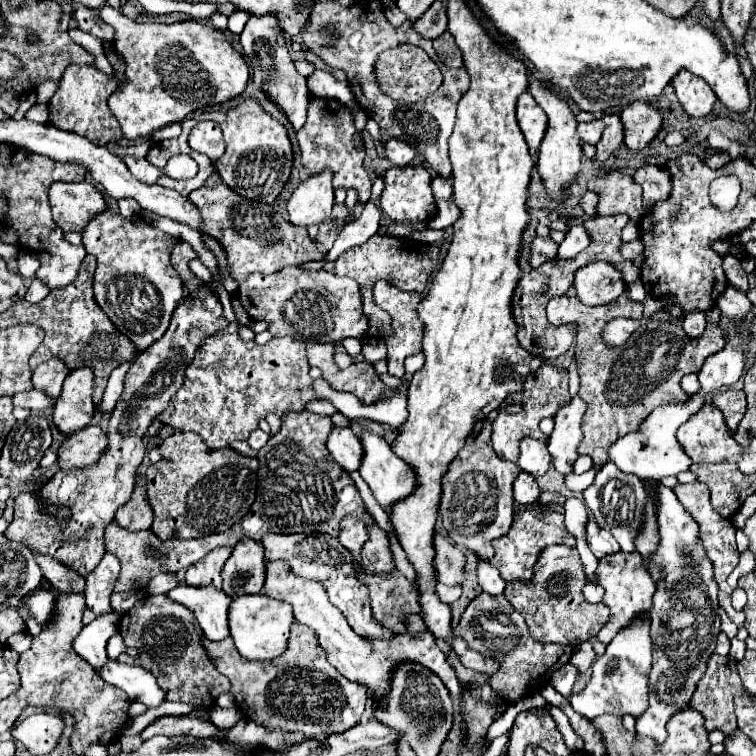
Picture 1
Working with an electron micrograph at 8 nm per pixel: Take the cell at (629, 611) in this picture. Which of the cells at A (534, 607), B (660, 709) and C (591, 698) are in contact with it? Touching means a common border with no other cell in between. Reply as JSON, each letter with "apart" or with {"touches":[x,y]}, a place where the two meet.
{"A":{"touches":[608,617]},"B":{"touches":[652,599]},"C":{"touches":[626,626]}}

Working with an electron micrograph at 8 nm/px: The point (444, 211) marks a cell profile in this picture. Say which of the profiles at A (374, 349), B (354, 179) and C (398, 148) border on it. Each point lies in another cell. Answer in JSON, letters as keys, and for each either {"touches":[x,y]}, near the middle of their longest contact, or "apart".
{"A":"apart","B":"apart","C":"apart"}

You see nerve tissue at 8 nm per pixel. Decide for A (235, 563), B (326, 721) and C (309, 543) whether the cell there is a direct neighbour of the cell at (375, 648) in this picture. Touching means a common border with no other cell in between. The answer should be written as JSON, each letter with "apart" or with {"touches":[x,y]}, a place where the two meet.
{"A":{"touches":[265,577]},"B":{"touches":[327,658]},"C":{"touches":[329,600]}}

